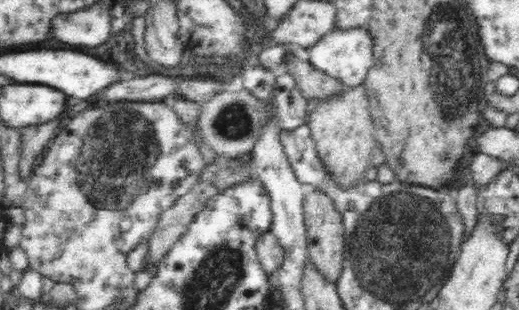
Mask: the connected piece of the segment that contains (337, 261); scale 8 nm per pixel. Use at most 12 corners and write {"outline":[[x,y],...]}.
{"outline":[[321,190],[304,197],[309,262],[329,283],[343,271],[341,214]]}

